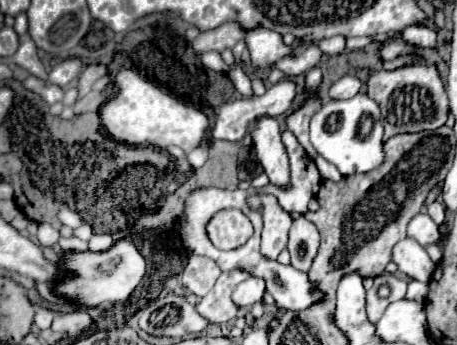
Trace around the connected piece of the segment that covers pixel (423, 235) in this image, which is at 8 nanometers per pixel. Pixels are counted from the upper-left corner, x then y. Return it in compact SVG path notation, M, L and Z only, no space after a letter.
M421 212L409 222L407 236L417 240L421 246L429 246L429 244L435 244L439 239L439 226L425 212Z

